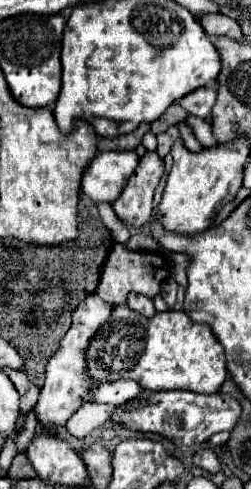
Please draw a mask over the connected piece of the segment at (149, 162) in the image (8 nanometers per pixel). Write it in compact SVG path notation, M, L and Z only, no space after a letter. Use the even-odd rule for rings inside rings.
M146 153L140 159L138 169L128 179L120 197L112 203L116 215L124 223L132 227L142 227L150 221L152 195L162 177L162 171L164 171L164 163L156 153Z

